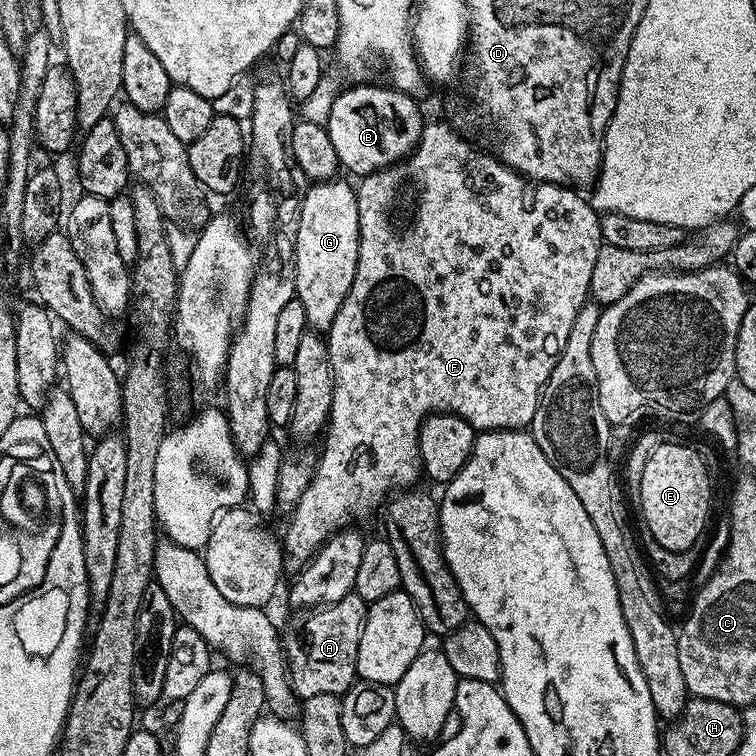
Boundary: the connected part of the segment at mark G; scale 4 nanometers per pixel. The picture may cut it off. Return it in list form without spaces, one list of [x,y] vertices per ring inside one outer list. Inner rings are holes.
[[[343,178],[316,182],[309,188],[312,189],[303,193],[300,201],[300,217],[296,223],[296,299],[306,306],[309,329],[324,334],[334,322],[354,280],[360,245],[358,206],[353,185],[348,185]]]

